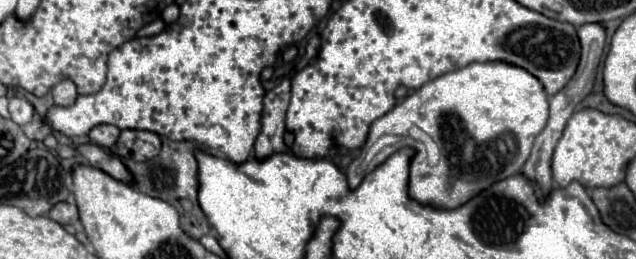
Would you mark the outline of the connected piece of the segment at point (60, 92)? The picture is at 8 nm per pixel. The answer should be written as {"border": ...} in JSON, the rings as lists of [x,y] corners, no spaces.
{"border":[[[62,80],[52,86],[52,96],[58,106],[72,106],[76,100],[76,86],[72,80]]]}

